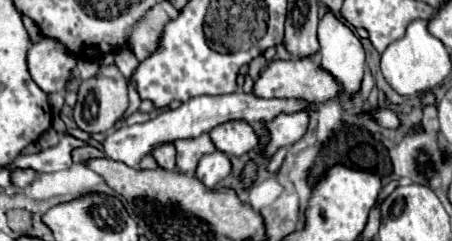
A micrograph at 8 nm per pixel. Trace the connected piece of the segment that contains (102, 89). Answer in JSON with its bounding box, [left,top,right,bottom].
[74,66,128,134]

